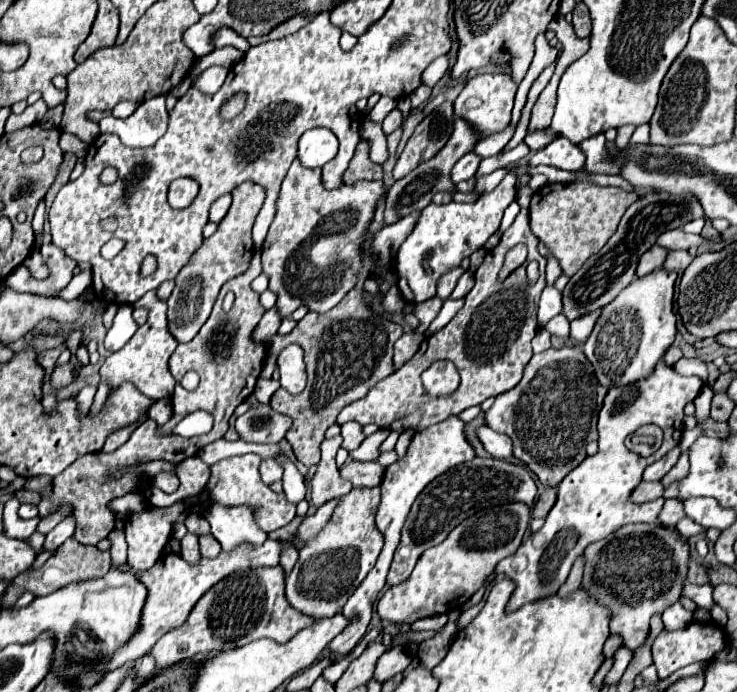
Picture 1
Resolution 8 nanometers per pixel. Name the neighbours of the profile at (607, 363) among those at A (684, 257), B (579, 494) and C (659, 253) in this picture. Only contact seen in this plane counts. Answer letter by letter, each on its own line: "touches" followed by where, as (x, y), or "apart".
A: touches (671, 269)
B: touches (637, 379)
C: touches (648, 272)

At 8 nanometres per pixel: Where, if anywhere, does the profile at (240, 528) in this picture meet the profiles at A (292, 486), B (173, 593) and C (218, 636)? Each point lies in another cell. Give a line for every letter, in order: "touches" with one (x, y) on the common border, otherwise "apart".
A: apart
B: touches (244, 542)
C: apart

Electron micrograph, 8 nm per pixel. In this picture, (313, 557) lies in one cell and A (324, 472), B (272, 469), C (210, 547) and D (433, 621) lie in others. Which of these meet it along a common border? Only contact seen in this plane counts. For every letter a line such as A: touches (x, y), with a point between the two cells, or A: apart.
A: touches (345, 493)
B: apart
C: apart
D: apart

